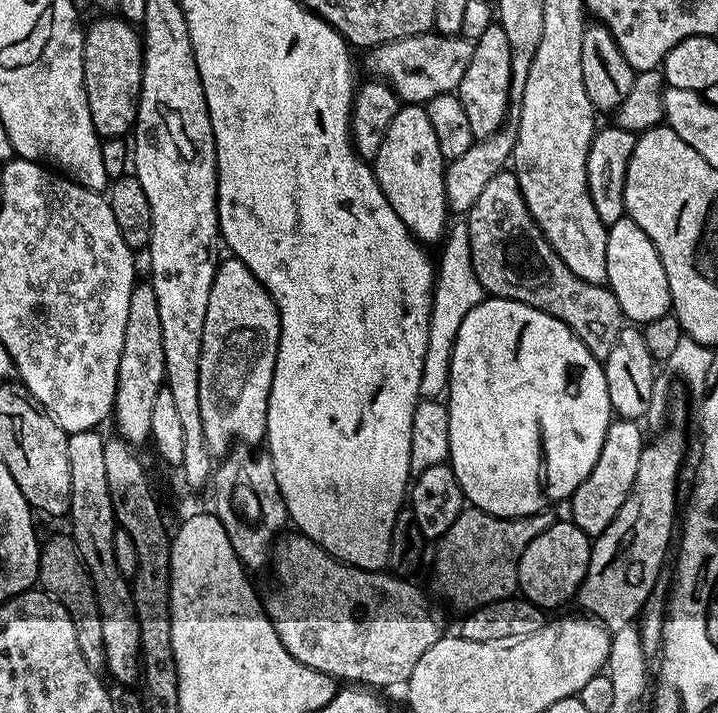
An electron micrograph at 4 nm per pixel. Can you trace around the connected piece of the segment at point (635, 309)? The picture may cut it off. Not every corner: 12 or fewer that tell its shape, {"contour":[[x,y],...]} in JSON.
{"contour":[[608,225],[607,286],[625,321],[671,313],[670,282],[646,230]]}

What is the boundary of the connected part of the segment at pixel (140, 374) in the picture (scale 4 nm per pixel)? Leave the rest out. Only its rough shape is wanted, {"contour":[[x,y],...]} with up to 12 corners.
{"contour":[[151,283],[130,294],[111,419],[147,445],[166,386],[162,321]]}

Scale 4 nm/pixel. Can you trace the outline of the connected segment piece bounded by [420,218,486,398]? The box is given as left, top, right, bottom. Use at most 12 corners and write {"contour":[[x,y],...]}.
{"contour":[[467,219],[451,221],[434,272],[420,394],[445,395],[454,342],[486,296]]}

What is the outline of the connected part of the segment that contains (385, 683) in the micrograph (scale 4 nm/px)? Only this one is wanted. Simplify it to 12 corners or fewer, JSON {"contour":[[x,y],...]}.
{"contour":[[275,545],[266,611],[298,662],[407,685],[442,635],[423,590]]}

